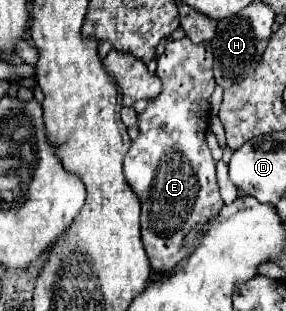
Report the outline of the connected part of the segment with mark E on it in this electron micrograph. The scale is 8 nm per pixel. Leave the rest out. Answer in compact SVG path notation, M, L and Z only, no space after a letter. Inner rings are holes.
M189 38L169 40L165 52L157 58L157 64L157 74L163 82L163 88L137 116L139 136L131 142L131 148L125 156L125 178L141 200L141 238L151 268L155 272L169 272L189 254L189 248L183 244L187 234L195 230L197 224L207 224L223 208L223 200L215 180L215 160L205 140L209 124L203 116L203 108L209 108L209 96L215 90L211 46L193 44Z

